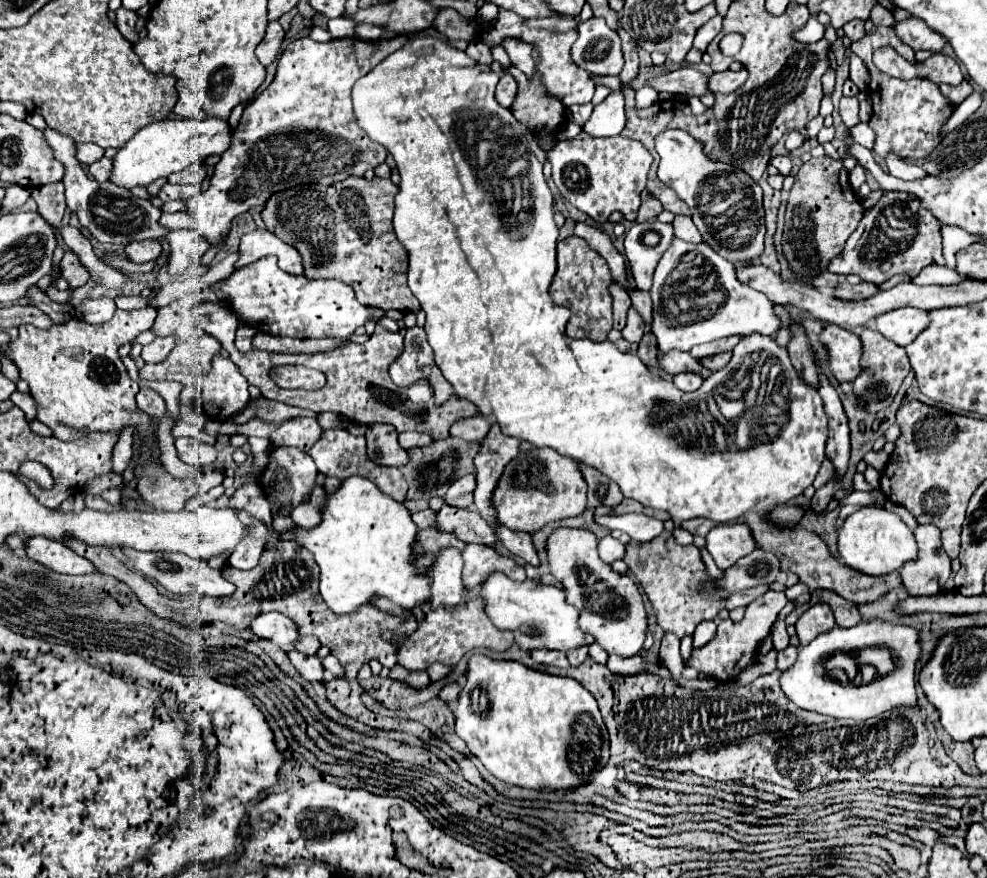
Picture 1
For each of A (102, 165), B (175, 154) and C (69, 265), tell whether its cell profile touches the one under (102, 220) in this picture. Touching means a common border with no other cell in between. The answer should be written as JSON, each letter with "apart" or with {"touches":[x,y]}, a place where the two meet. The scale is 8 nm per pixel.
{"A":{"touches":[91,176]},"B":{"touches":[120,186]},"C":"apart"}

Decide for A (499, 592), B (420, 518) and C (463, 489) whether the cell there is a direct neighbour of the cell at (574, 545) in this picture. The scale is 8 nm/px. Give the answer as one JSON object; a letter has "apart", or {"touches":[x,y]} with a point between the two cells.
{"A":{"touches":[577,614]},"B":"apart","C":"apart"}

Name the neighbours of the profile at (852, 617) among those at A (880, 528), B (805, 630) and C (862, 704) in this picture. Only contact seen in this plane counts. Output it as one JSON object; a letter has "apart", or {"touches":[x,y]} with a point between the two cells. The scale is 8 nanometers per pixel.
{"A":"apart","B":{"touches":[830,608]},"C":{"touches":[849,626]}}

